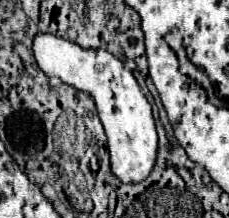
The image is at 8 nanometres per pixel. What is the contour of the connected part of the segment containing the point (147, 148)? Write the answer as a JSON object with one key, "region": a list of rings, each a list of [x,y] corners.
{"region":[[[41,32],[33,38],[33,54],[37,66],[49,78],[55,76],[61,82],[87,92],[95,100],[99,118],[107,134],[113,174],[125,184],[143,182],[151,174],[157,158],[157,132],[151,104],[141,92],[131,70],[127,70],[119,58],[105,50],[83,50],[71,40]]]}

